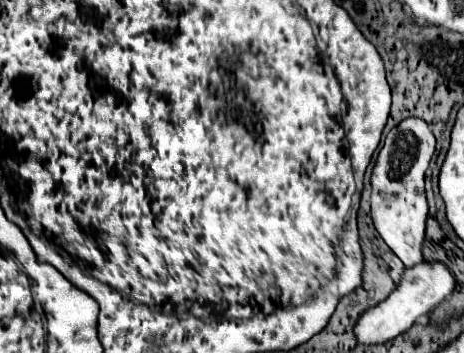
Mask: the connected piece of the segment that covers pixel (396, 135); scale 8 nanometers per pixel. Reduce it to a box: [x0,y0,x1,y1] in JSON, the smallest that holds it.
[371,119,435,267]

